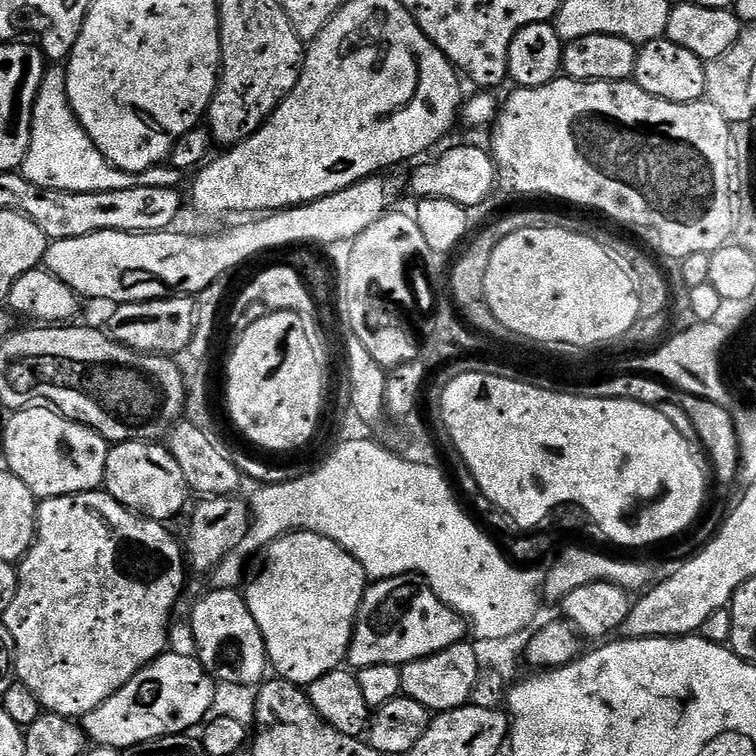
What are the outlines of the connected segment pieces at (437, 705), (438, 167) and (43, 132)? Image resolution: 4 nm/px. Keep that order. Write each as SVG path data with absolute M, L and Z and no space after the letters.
M461 642L438 654L418 658L400 668L402 674L401 693L414 702L426 706L429 713L454 711L467 705L472 699L475 686L482 675L482 667L473 645Z
M460 144L437 158L436 164L417 163L412 172L412 181L406 184L407 191L413 192L420 200L449 200L458 202L458 206L475 210L479 204L488 200L488 195L498 188L498 169L491 151L471 148L468 144Z
M56 116L52 124L60 128L60 136L69 140L72 144L63 144L56 140L48 144L47 136L52 132L52 124L48 120L37 119L34 124L35 140L29 148L22 165L22 175L30 182L34 182L43 188L58 190L59 192L77 192L78 194L90 194L91 192L113 192L114 190L130 190L136 186L154 186L155 188L176 188L183 180L185 173L171 166L157 166L139 173L135 176L131 172L124 172L121 168L114 168L108 163L98 146L84 134L84 128L71 119L63 120Z

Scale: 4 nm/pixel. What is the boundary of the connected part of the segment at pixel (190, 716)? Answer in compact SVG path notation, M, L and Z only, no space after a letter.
M165 651L110 699L102 702L102 706L82 717L84 734L93 745L121 750L136 748L164 736L191 733L209 719L208 711L216 700L217 681L201 666L195 655L183 656L172 651Z

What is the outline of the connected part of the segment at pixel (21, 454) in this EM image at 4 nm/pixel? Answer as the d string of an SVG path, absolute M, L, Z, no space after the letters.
M48 406L21 408L9 416L4 428L5 465L33 491L37 501L95 492L103 485L110 444L93 428L67 420Z

